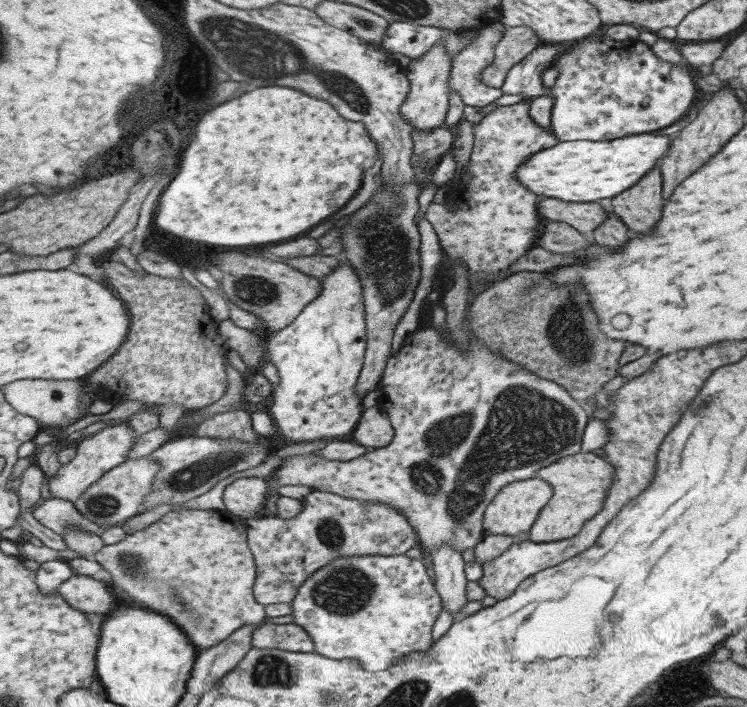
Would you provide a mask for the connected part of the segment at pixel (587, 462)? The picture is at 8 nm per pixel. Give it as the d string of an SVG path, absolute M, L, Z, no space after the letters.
M579 452L542 468L537 476L553 485L554 496L539 514L528 536L531 541L547 543L577 536L583 522L603 508L605 496L614 480L614 468L598 453Z

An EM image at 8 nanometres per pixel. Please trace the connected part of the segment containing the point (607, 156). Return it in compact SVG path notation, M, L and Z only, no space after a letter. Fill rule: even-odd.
M643 133L608 141L578 140L563 142L531 156L519 168L517 179L543 197L561 198L567 202L602 202L621 194L642 180L655 164L667 154L667 135Z

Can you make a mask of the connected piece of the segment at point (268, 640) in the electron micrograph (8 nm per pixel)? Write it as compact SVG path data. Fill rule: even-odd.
M264 622L253 633L255 648L281 648L289 652L313 652L316 644L311 636L299 624L273 624Z

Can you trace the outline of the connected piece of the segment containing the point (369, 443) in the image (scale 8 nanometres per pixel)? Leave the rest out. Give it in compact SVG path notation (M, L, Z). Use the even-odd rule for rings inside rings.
M376 405L364 409L362 419L354 431L353 438L361 446L374 450L389 446L395 433L389 413Z

